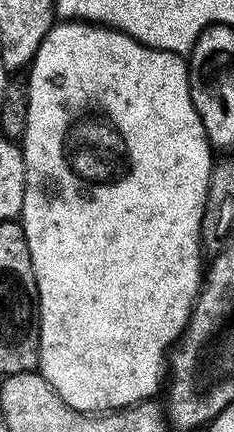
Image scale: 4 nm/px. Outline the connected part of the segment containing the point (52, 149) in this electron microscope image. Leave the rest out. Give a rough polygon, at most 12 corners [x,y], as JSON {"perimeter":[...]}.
{"perimeter":[[81,20],[28,67],[39,374],[151,400],[214,148],[179,54]]}

